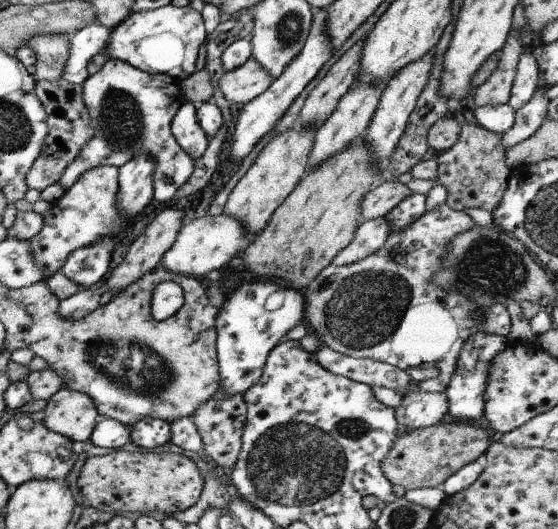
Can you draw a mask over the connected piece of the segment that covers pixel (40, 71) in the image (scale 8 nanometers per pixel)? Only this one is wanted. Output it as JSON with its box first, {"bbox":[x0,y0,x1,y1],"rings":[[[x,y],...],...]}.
{"bbox":[26,34,68,80],"rings":[[[36,34],[26,40],[28,46],[36,56],[33,78],[38,80],[56,80],[64,68],[68,58],[68,35],[64,34]]]}

